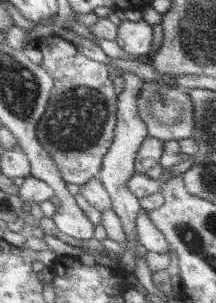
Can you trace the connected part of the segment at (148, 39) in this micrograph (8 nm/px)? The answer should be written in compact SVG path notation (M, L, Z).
M144 19L138 21L121 21L117 26L116 45L129 55L144 56L152 46L152 25Z

